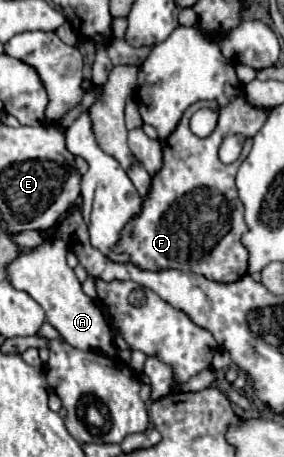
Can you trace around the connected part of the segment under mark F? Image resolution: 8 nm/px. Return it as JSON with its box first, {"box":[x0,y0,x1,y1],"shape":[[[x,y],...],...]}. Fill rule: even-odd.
{"box":[116,97,268,283],"shape":[[[238,97],[232,105],[226,107],[218,107],[216,101],[198,101],[190,105],[178,127],[166,139],[164,165],[152,179],[152,189],[144,201],[142,213],[132,219],[122,231],[116,251],[128,253],[132,263],[146,271],[200,271],[200,275],[218,283],[232,283],[244,277],[248,271],[248,251],[242,245],[240,237],[246,231],[246,223],[234,177],[238,171],[236,165],[248,155],[252,147],[252,137],[264,125],[266,117],[268,111],[260,111],[248,105],[246,97]],[[204,107],[218,111],[218,125],[206,139],[198,139],[190,131],[188,121],[192,113]],[[238,133],[248,137],[238,163],[220,163],[218,149],[224,137]]]}

